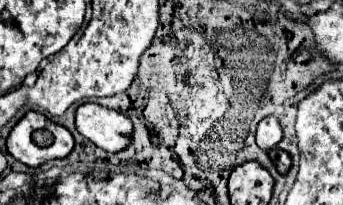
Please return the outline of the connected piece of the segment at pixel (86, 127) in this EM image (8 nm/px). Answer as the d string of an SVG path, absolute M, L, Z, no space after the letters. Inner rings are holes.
M94 102L78 106L76 128L84 138L106 152L124 150L132 134L132 122L128 116Z

